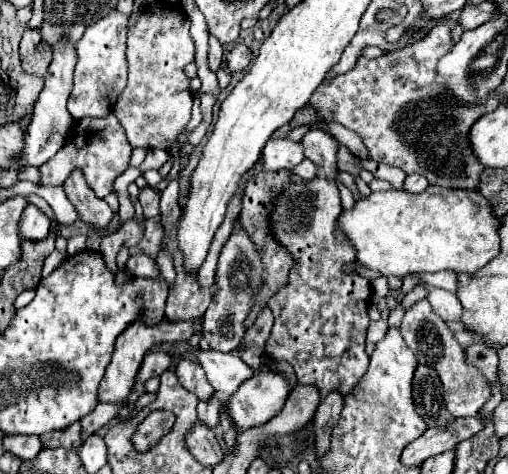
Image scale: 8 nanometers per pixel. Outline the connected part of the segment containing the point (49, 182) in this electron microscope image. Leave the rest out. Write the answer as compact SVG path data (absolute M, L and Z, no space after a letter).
M108 114L106 118L82 118L78 124L74 124L72 138L68 146L60 148L54 158L50 158L46 164L40 166L41 186L62 186L68 174L74 168L80 168L86 176L88 186L98 194L98 198L104 198L112 192L112 182L116 176L120 176L128 168L132 146L126 140L124 128L120 126L118 118L114 114Z

